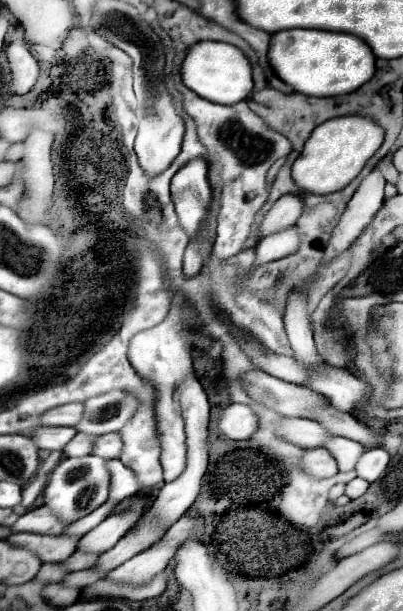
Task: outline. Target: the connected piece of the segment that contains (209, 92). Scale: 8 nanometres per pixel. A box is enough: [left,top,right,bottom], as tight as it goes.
[181,41,253,105]

